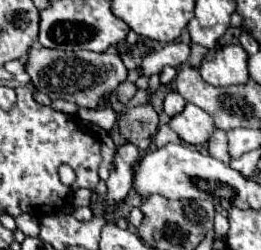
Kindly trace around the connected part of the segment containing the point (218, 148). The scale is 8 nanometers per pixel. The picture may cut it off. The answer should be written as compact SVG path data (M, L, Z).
M217 129L217 131L211 135L207 149L209 149L209 155L211 155L211 157L215 157L215 159L219 159L219 161L223 161L223 163L229 163L229 161L231 161L229 151L227 151L227 135L225 135L225 131Z

